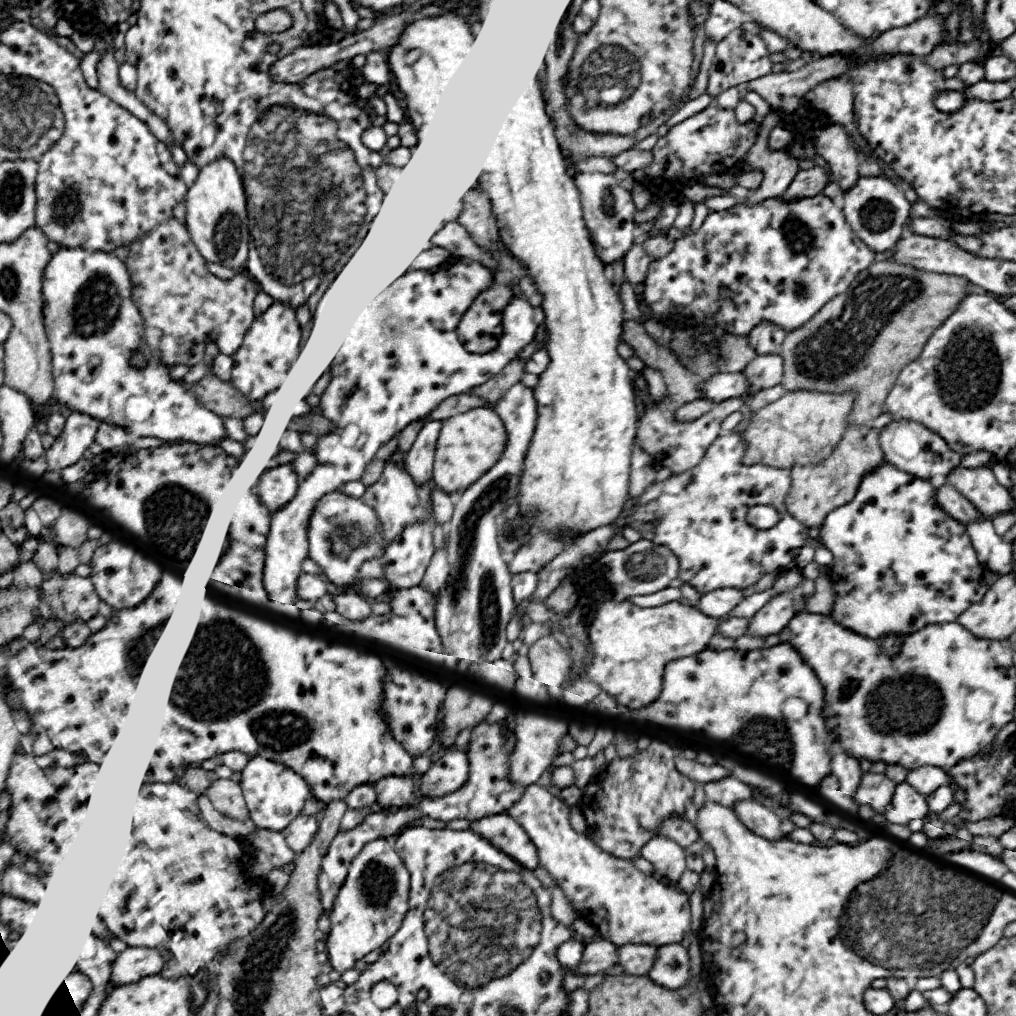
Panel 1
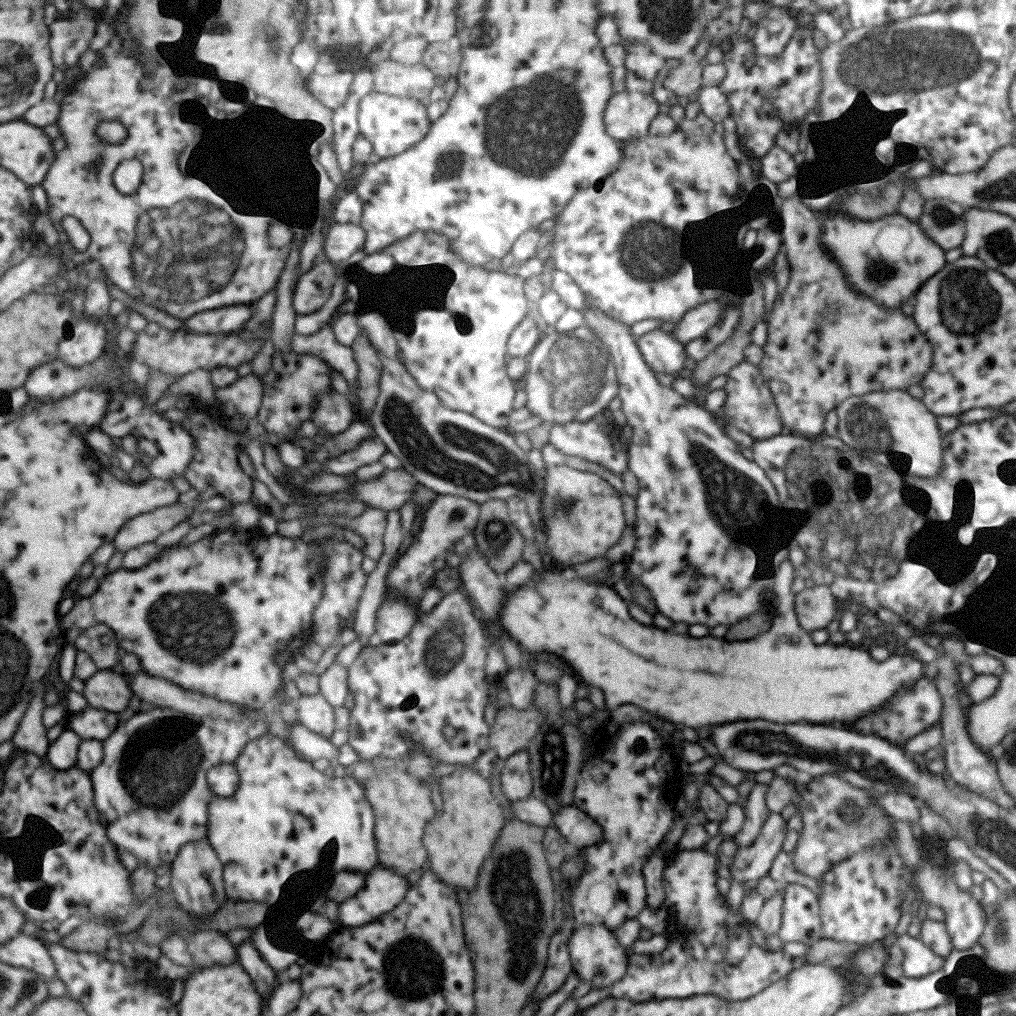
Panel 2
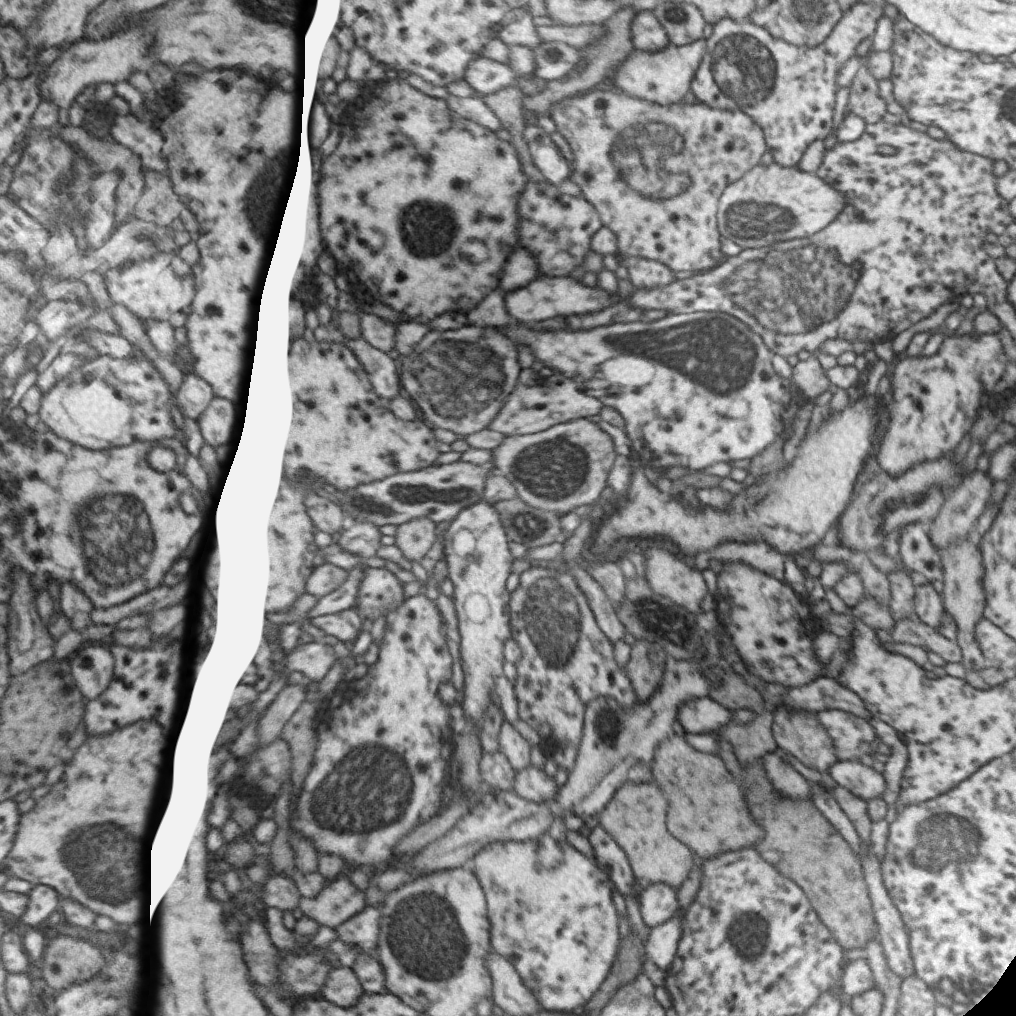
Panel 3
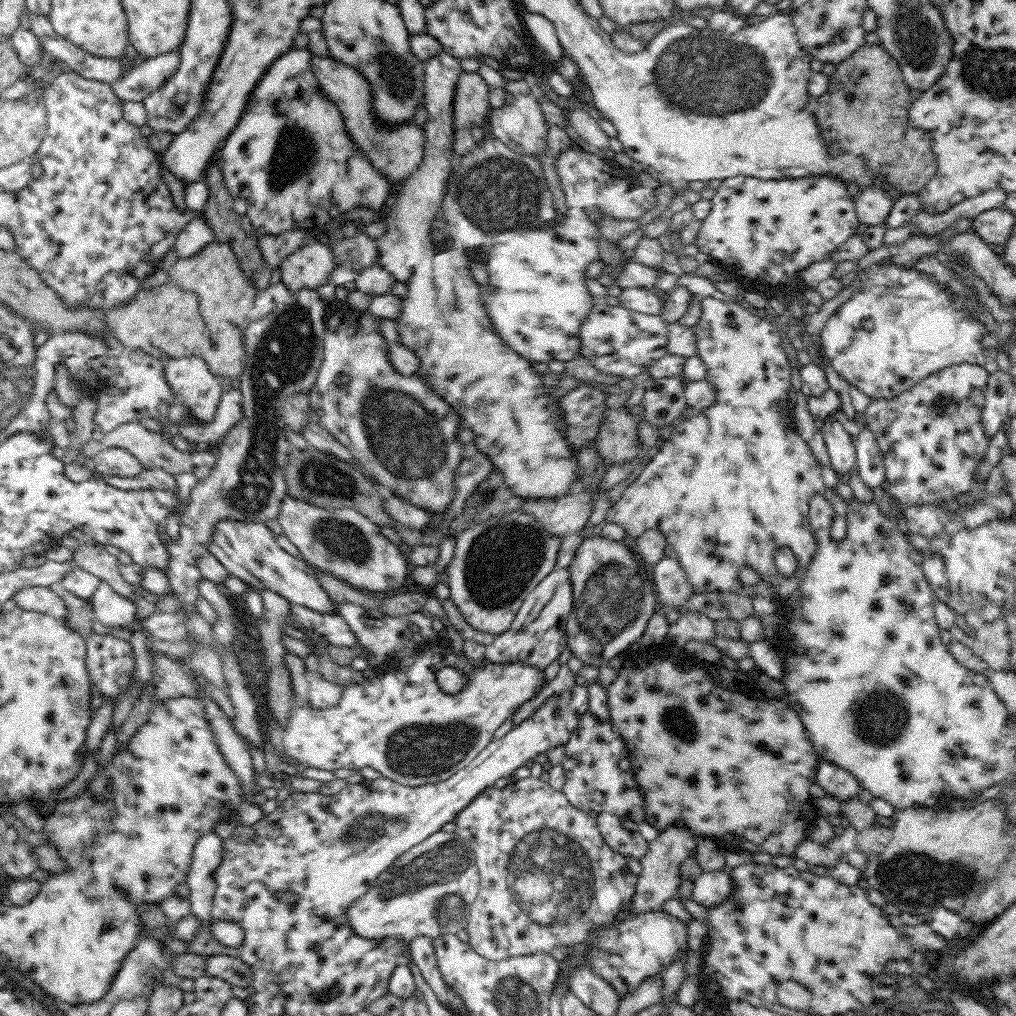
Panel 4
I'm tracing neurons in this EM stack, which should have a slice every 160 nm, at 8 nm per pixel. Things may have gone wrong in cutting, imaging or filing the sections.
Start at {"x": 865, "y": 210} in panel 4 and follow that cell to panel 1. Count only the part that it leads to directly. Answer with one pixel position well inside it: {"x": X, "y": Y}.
{"x": 634, "y": 957}

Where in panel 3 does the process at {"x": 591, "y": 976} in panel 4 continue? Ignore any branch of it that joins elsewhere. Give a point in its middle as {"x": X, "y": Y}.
{"x": 648, "y": 35}

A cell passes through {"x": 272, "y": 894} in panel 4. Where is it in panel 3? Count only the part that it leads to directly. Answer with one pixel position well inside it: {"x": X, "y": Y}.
{"x": 903, "y": 250}

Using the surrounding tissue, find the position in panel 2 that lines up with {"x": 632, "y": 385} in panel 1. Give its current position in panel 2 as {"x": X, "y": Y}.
{"x": 571, "y": 677}

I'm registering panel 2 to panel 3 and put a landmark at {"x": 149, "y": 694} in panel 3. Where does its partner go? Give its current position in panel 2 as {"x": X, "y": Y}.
{"x": 107, "y": 385}

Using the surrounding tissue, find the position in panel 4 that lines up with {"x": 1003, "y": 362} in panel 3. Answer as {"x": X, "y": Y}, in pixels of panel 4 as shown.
{"x": 129, "y": 858}

